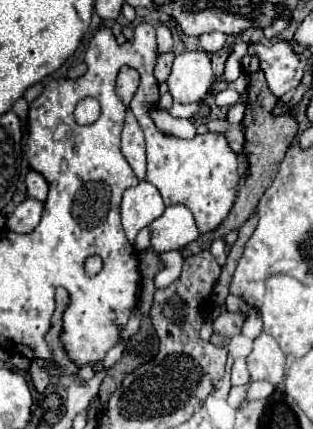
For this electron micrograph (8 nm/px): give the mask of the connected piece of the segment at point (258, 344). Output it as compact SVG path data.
M260 334L254 340L254 348L248 356L248 370L252 380L268 380L280 384L284 378L286 356L280 350L278 342L270 334Z

